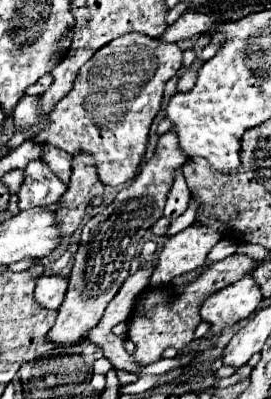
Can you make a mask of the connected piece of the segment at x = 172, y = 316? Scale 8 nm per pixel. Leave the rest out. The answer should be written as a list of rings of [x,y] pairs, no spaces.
[[[230,255],[218,263],[210,263],[210,267],[176,297],[174,297],[174,291],[170,291],[170,289],[150,289],[146,293],[146,297],[142,297],[142,301],[132,309],[132,315],[130,315],[128,339],[136,345],[132,359],[140,367],[146,367],[146,365],[152,365],[154,361],[158,361],[166,347],[184,349],[194,339],[194,329],[200,323],[200,313],[198,313],[200,303],[208,295],[238,281],[240,277],[252,273],[252,269],[254,269],[254,261],[250,257]]]

